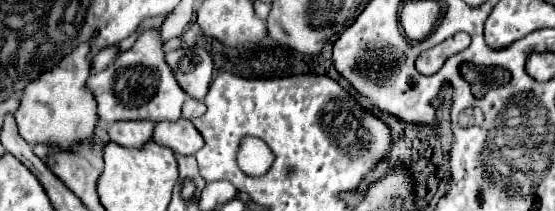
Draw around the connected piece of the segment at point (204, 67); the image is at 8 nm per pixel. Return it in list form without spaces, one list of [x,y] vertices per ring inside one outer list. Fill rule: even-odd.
[[[177,48],[167,52],[167,64],[171,66],[179,86],[191,96],[191,98],[205,98],[211,72],[213,72],[213,60],[203,48]]]

